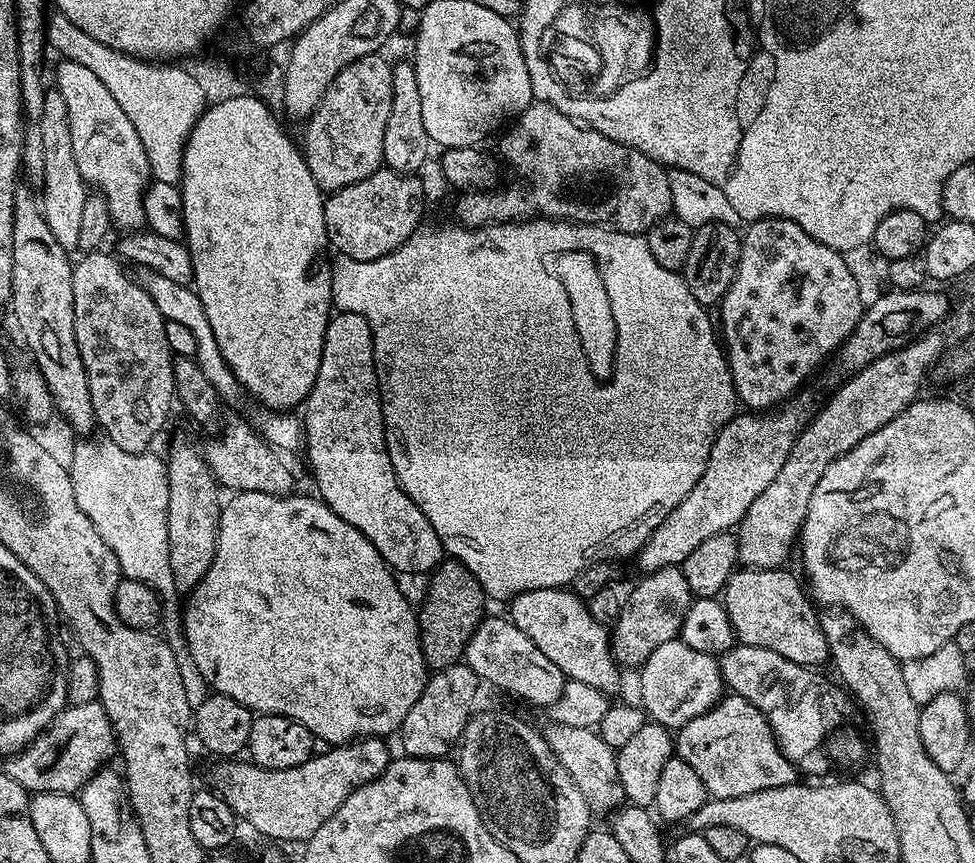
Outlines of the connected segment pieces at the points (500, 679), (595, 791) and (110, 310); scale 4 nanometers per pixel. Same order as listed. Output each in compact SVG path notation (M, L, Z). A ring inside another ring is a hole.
M485 615L466 646L463 663L468 664L485 685L493 684L528 704L550 706L564 692L566 678L562 670L558 670L558 666L554 666L554 662L550 662L526 634L505 617L503 620L500 616Z
M555 722L549 723L549 725L547 730L543 731L543 738L563 768L570 774L571 780L578 786L578 790L581 790L582 796L586 798L588 808L598 816L618 808L625 799L618 779L615 749L603 742L595 729L562 726Z
M97 250L79 258L81 260L75 261L72 270L74 338L82 354L82 366L86 366L90 402L94 402L99 431L122 450L147 452L153 447L152 439L163 430L168 420L168 411L174 407L176 400L172 373L174 354L166 342L165 320L154 299L131 275L128 277L124 273L125 265L115 255L107 256L104 250Z

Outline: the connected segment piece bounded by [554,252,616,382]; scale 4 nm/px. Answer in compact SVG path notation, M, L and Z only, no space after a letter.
M562 252L555 257L554 274L562 282L566 290L566 298L570 298L570 310L574 314L574 326L578 330L578 342L582 342L582 354L586 354L586 362L590 370L602 382L607 381L616 365L616 323L610 310L610 294L606 286L602 286L602 274L596 265L596 259L585 252Z

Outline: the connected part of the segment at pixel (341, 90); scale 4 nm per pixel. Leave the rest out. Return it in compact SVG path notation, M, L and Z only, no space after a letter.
M373 54L363 56L354 62L350 62L350 66L346 66L336 75L334 82L330 82L330 86L326 90L326 94L322 98L322 102L312 111L312 115L308 117L304 128L304 144L302 140L302 151L304 153L304 161L310 170L310 174L314 174L314 182L319 186L321 192L331 194L342 190L346 186L350 186L354 182L362 182L362 178L370 178L370 174L374 174L384 163L384 155L382 154L382 138L386 138L386 118L390 118L390 98L392 97L392 64L383 60L383 55Z

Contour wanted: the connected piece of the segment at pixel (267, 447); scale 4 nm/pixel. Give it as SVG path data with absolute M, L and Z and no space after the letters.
M247 419L232 420L223 425L218 438L212 438L208 445L203 445L204 461L214 474L221 489L232 488L237 492L261 492L275 496L287 496L293 491L292 472L288 469L285 458L276 448L263 439Z

